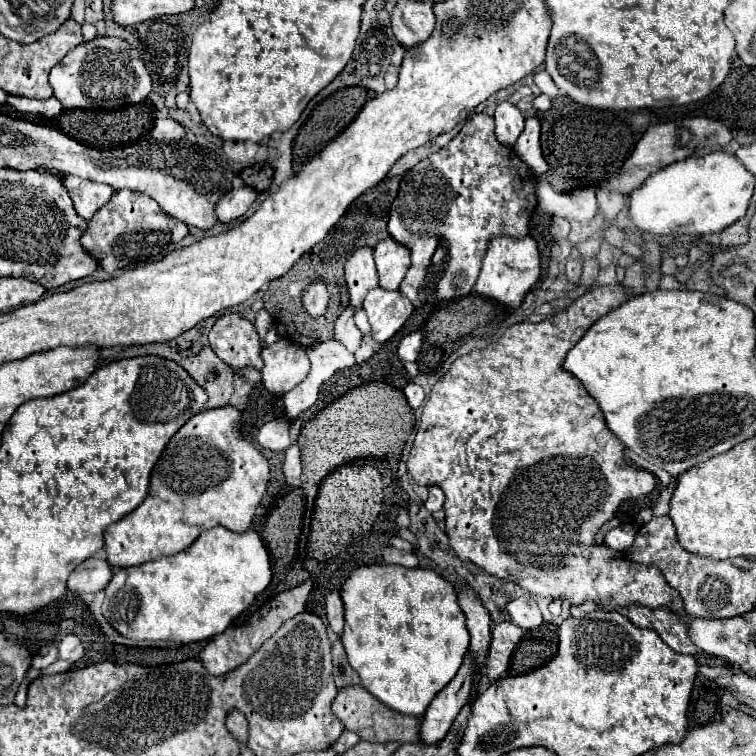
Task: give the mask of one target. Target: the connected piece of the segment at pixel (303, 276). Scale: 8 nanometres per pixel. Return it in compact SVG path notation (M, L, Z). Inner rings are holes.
M392 176L388 180L384 178L374 188L370 188L366 194L362 194L358 200L354 200L354 204L350 204L350 208L346 210L346 216L338 220L338 224L330 230L330 236L322 240L322 244L316 244L310 252L306 252L306 256L302 256L302 260L298 260L298 264L294 264L294 268L286 272L286 276L276 278L268 284L268 290L264 292L264 308L274 316L274 320L278 318L278 322L286 324L288 340L298 342L302 346L314 346L314 342L332 338L334 320L348 308L348 296L350 296L346 288L346 278L344 278L344 262L354 250L362 246L374 248L376 240L382 240L388 236L386 232L386 224L390 216L388 212L390 212L390 204L398 196L400 180L402 176ZM320 278L326 282L326 288L330 292L330 302L328 302L324 318L322 316L312 318L302 304L302 294L312 282Z

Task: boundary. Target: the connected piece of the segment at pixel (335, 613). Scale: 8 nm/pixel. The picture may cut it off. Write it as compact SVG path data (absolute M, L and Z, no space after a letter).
M334 590L326 596L326 616L330 628L340 636L344 632L344 604L342 604L340 590Z

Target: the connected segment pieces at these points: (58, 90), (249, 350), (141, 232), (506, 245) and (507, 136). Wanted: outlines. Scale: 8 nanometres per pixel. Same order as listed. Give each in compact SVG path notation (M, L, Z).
M96 36L90 42L78 44L74 50L70 50L60 64L56 64L50 72L50 86L54 88L54 96L62 102L64 108L116 108L122 104L138 104L144 100L152 90L152 78L148 68L144 66L140 58L140 50L132 44L128 44L122 38L108 38L108 36Z
M236 312L216 320L208 334L208 342L226 364L258 364L258 370L264 368L260 336L254 324Z
M116 190L108 204L104 204L88 222L88 230L82 236L82 246L98 258L102 270L108 274L152 262L170 244L180 242L188 234L188 226L172 216L166 216L162 208L144 192Z
M528 234L524 238L512 238L512 236L496 236L490 240L486 256L482 260L482 270L478 276L478 282L474 290L478 294L496 298L498 302L506 304L510 310L518 308L522 304L522 298L526 292L538 282L540 278L540 254L536 240Z
M500 102L496 108L496 136L502 144L512 146L514 140L520 136L522 128L524 128L524 116L522 112L510 104L510 102Z

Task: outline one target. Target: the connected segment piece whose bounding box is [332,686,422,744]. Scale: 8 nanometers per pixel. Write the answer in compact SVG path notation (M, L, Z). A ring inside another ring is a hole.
M350 686L350 688L338 688L338 696L332 702L332 714L344 724L346 730L360 736L360 740L366 742L418 742L418 726L422 718L412 716L398 716L398 712L390 712L384 704L378 704L370 692L366 692L362 686Z

